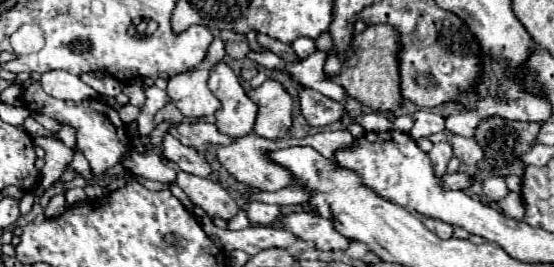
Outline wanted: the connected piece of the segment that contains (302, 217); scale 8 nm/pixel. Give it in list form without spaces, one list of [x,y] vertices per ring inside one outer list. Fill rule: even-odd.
[[[308,212],[286,214],[284,230],[304,242],[312,242],[318,250],[346,250],[350,244],[350,240],[344,238],[330,220]]]

